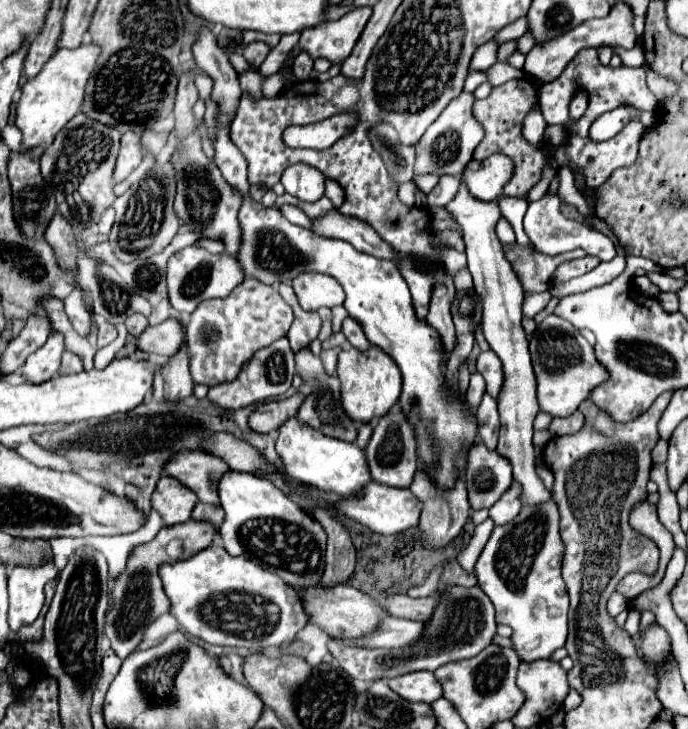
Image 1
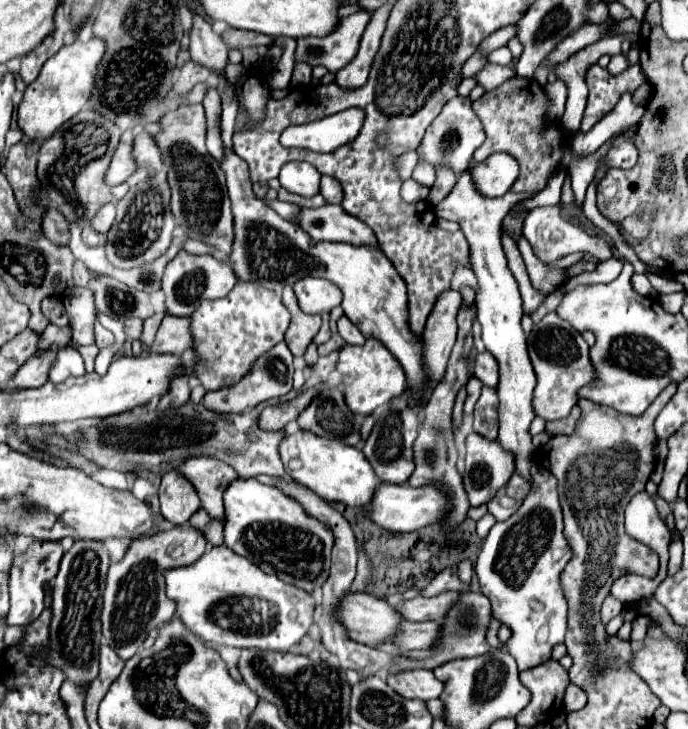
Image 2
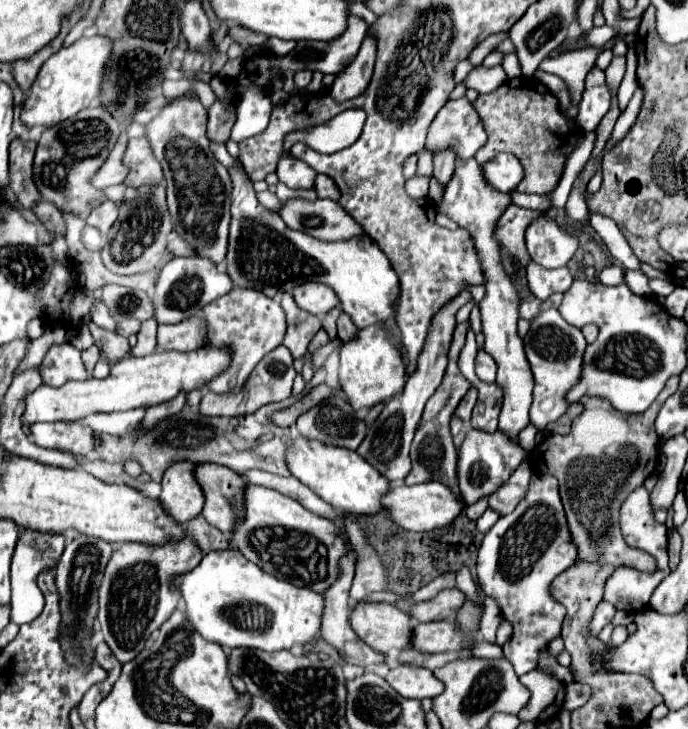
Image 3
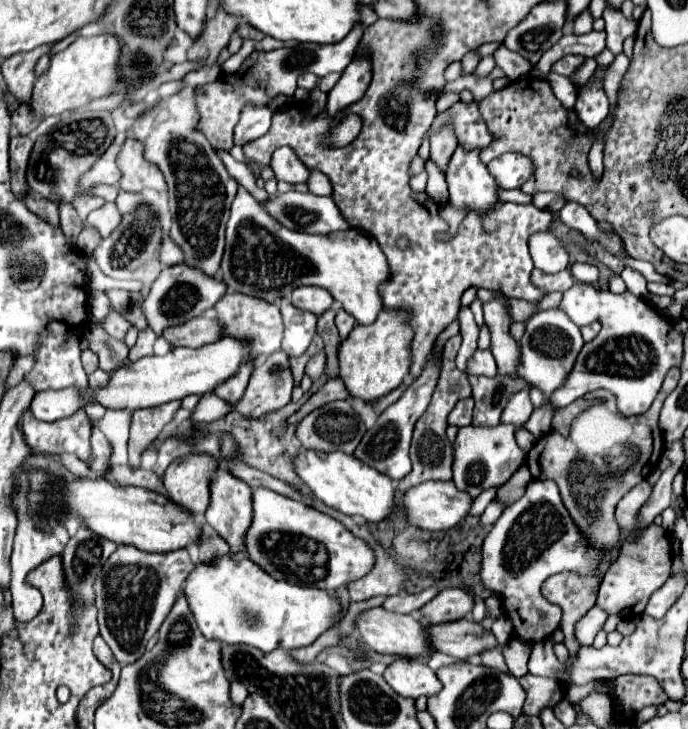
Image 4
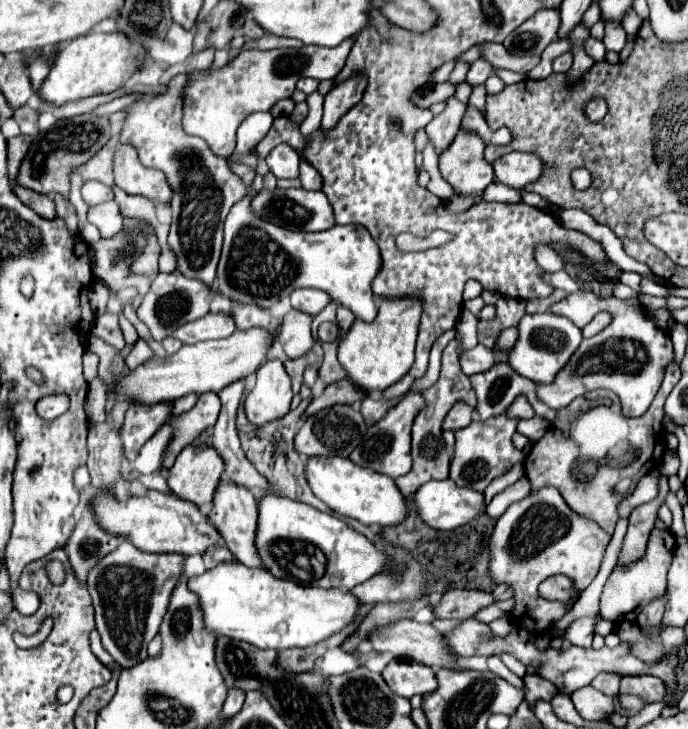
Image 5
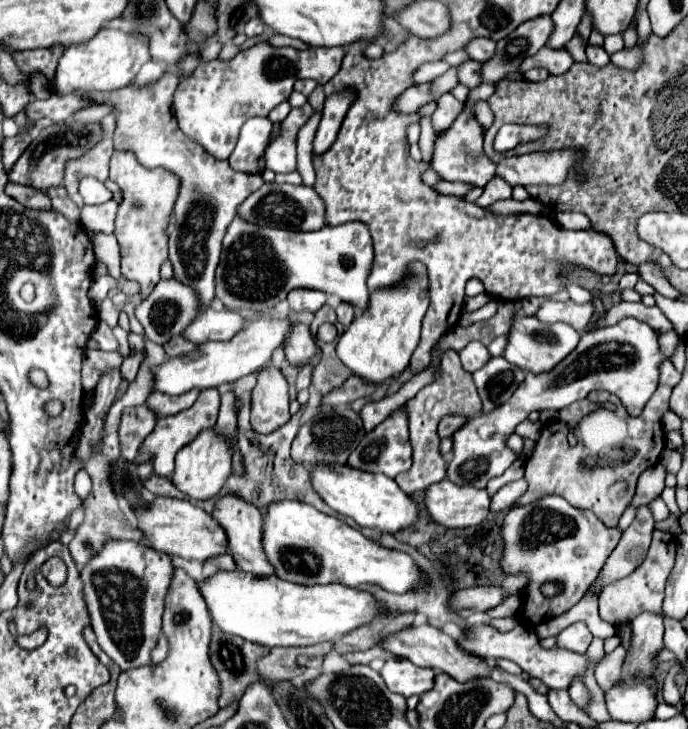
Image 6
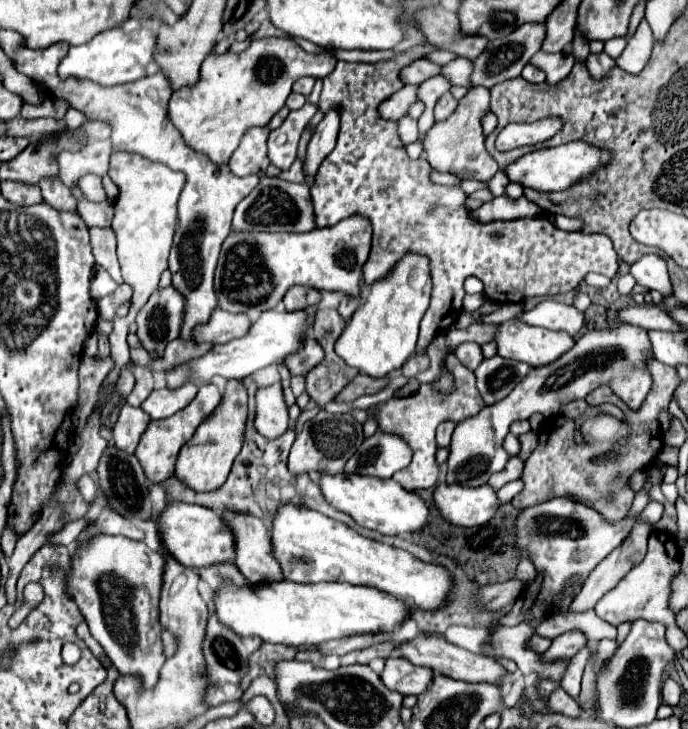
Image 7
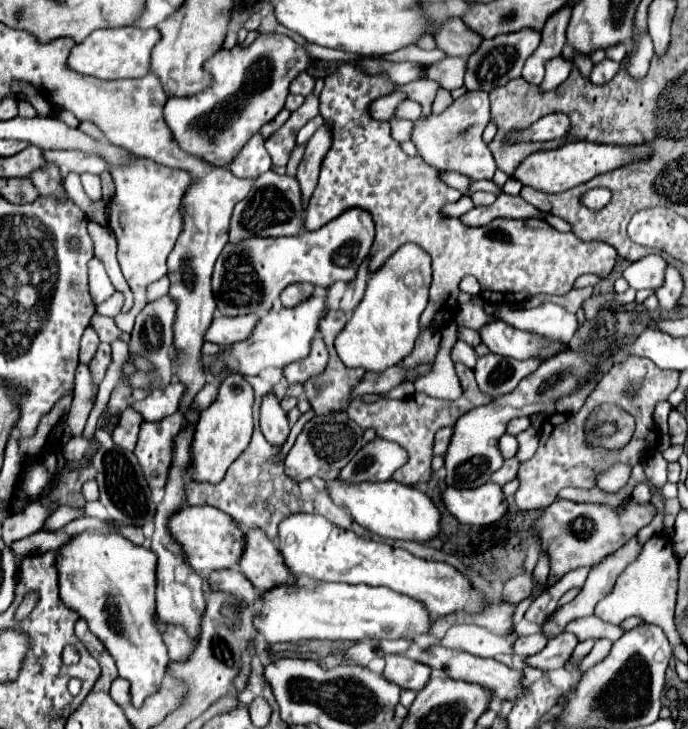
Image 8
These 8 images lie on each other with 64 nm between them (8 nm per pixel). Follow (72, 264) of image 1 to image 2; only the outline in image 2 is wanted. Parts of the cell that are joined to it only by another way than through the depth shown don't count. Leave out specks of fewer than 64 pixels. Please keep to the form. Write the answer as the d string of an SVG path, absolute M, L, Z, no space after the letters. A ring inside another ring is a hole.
M46 208L42 216L42 230L48 240L54 244L68 244L70 232L68 232L68 220L56 210L56 208Z

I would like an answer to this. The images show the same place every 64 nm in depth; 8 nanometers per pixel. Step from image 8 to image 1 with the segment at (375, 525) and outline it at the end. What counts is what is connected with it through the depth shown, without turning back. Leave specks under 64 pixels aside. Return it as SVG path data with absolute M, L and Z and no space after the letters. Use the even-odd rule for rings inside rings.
M290 418L278 430L276 452L284 462L284 472L300 484L312 486L320 492L332 492L338 496L360 496L364 484L370 484L370 468L364 452L350 442L342 442L302 424L298 418Z

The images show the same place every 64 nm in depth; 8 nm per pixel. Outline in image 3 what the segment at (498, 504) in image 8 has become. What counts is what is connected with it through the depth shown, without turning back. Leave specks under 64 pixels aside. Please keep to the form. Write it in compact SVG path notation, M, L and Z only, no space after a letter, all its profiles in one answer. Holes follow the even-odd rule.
M436 480L416 484L416 486L406 486L406 484L392 486L382 502L384 502L384 508L390 510L390 518L404 530L412 530L412 532L446 528L466 508L466 504L446 484L440 484Z

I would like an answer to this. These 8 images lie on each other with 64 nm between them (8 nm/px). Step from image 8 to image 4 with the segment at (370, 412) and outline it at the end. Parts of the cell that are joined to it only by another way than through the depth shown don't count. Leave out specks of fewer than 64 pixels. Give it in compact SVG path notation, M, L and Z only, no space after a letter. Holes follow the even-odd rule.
M458 334L458 336L450 338L444 346L440 380L434 388L428 410L420 416L420 420L416 422L416 428L414 428L414 436L412 436L412 472L398 482L398 492L406 492L408 488L412 488L420 482L426 482L426 480L450 480L452 478L452 444L446 440L446 416L458 400L472 398L468 376L464 372L460 372L454 364L460 342L462 342L462 338Z

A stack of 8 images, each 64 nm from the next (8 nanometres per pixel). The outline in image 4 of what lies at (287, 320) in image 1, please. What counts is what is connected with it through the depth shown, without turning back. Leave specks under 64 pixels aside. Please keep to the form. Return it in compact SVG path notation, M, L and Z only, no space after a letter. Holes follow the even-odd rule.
M226 294L216 306L216 318L220 320L220 324L224 326L224 334L230 336L248 336L254 342L254 354L268 354L268 352L276 352L280 350L280 342L282 342L282 316L280 310L274 304L268 304L260 298L252 298L252 296L242 296L242 294ZM252 364L248 366L242 366L240 372L236 376L232 376L230 380L226 380L224 384L220 384L214 392L216 396L220 396L222 400L226 400L228 404L236 404L242 396L244 396L244 388L248 386L248 380L250 380L250 374L252 374Z

